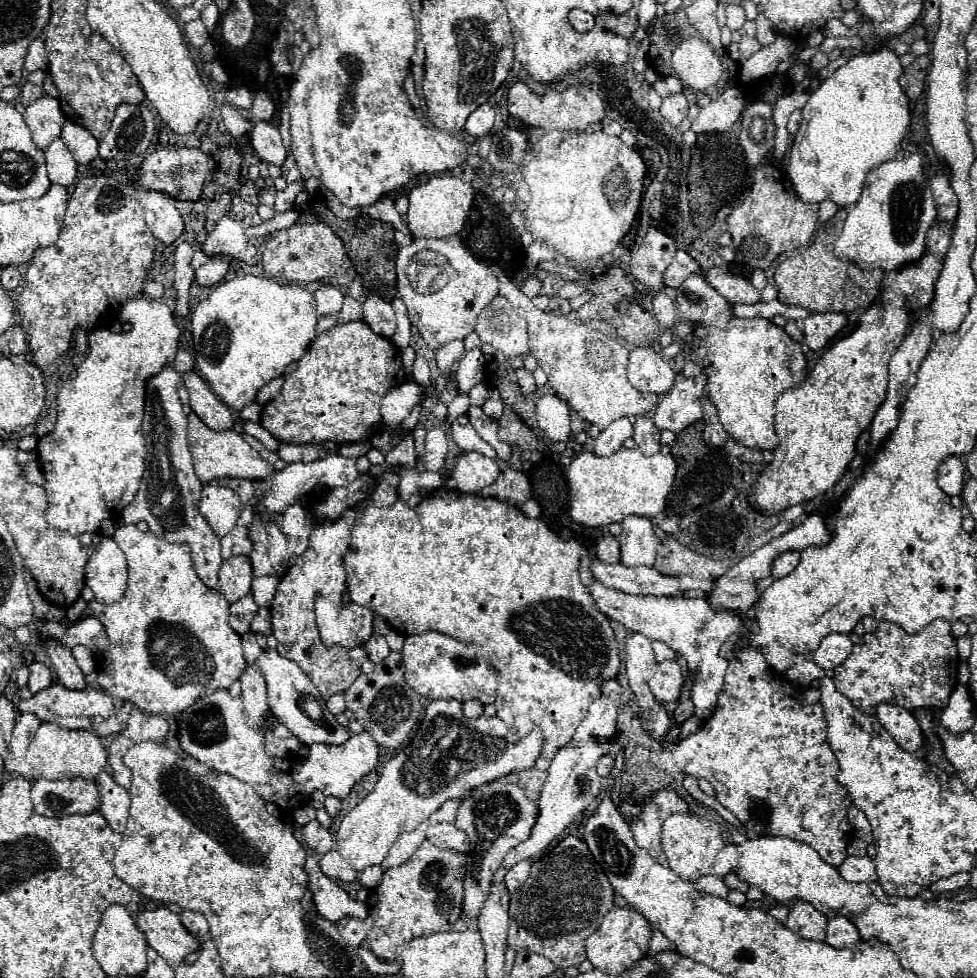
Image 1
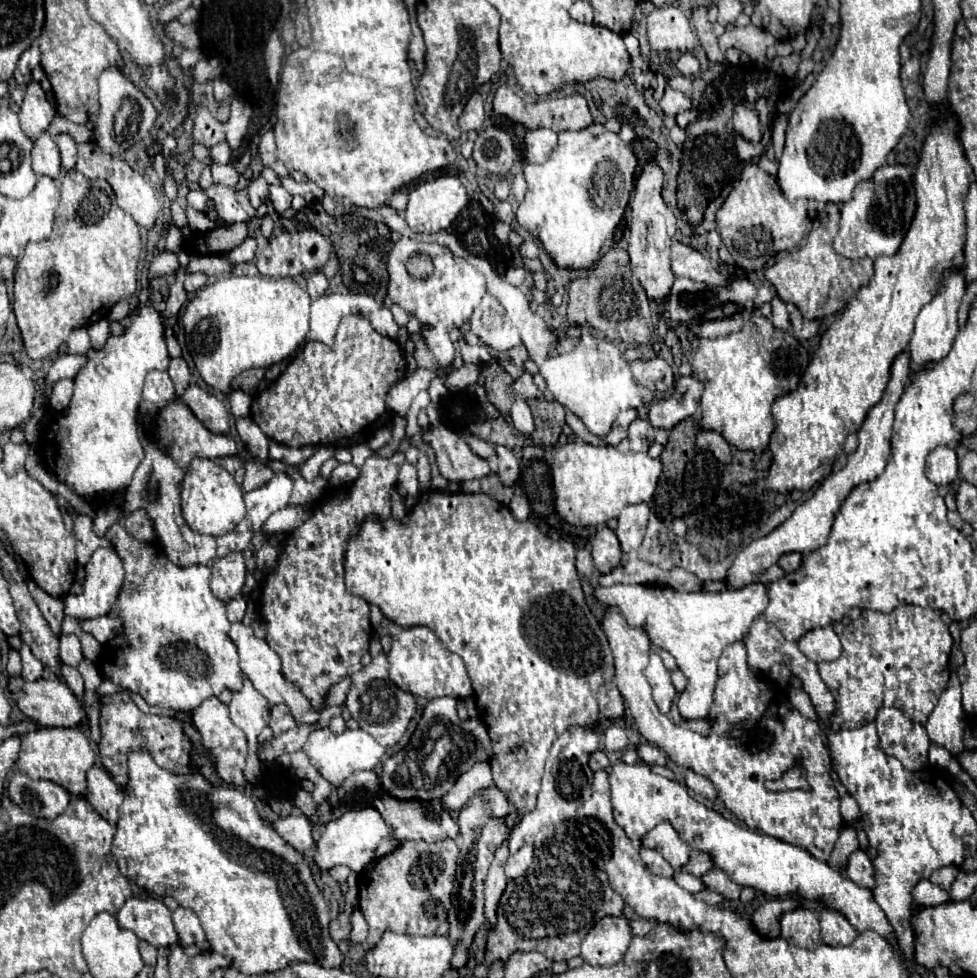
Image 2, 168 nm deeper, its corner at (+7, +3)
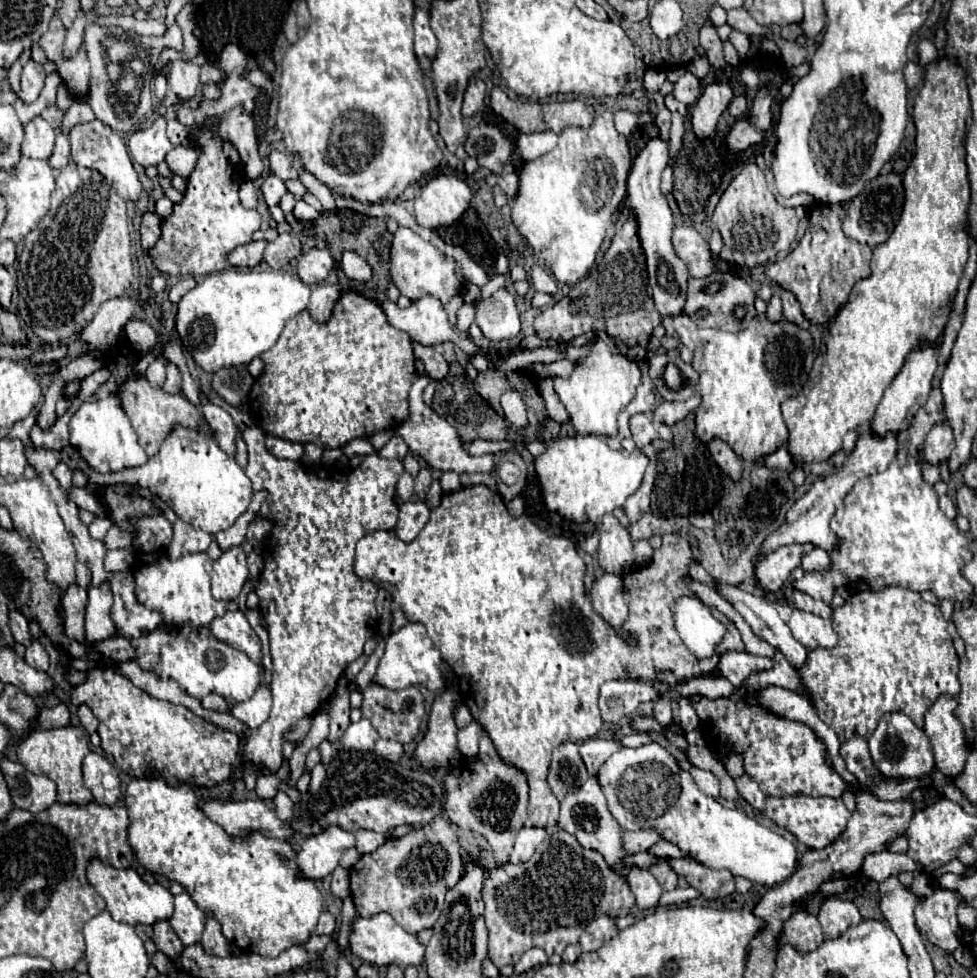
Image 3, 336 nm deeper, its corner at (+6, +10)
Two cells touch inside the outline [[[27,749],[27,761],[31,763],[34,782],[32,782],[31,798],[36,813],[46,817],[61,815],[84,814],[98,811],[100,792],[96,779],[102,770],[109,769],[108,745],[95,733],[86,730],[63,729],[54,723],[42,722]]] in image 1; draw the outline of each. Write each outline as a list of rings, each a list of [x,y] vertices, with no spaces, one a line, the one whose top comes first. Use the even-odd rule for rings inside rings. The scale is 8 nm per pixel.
[[[42,722],[28,747],[27,761],[31,763],[35,779],[60,780],[81,777],[96,782],[102,770],[109,769],[108,745],[91,731],[63,729],[54,723]]]
[[[81,777],[60,780],[36,778],[32,782],[31,798],[35,812],[46,817],[92,813],[100,806],[96,782]]]

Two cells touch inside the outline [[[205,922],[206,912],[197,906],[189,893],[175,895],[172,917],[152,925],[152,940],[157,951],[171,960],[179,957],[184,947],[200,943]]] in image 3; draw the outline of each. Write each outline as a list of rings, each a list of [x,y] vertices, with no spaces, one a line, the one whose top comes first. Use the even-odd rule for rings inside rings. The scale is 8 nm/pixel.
[[[189,893],[174,896],[174,911],[169,923],[183,945],[200,943],[205,922],[206,912],[197,906]]]
[[[169,920],[153,923],[152,929],[152,940],[155,942],[157,951],[164,953],[171,960],[179,957],[179,954],[182,953],[186,946],[181,943],[179,937],[171,928]]]

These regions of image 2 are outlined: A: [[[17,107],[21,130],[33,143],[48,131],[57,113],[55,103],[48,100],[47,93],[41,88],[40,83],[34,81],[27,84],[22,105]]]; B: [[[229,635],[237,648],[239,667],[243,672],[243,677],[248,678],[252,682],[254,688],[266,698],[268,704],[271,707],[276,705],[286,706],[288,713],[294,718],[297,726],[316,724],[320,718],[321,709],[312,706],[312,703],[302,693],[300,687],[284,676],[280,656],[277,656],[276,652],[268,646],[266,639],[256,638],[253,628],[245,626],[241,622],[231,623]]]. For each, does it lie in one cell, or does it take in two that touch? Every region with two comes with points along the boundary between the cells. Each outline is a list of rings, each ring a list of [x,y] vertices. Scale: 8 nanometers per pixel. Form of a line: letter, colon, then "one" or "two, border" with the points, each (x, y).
A: one
B: one

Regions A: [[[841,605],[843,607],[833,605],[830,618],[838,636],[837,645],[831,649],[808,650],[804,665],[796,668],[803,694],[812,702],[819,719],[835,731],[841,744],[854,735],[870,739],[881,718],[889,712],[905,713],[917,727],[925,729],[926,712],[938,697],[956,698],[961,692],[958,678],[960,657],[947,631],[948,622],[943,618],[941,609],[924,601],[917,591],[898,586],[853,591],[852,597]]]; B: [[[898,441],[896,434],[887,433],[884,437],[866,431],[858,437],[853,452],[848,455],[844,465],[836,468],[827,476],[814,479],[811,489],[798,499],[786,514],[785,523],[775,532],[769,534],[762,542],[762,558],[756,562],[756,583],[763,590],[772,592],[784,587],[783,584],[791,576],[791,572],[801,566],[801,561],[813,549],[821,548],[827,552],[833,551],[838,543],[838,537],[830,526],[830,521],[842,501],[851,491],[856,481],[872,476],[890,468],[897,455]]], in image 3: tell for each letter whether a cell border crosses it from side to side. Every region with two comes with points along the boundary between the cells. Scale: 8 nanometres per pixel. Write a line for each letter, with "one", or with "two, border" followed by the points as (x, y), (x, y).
A: one
B: two, border (816, 547), (811, 543), (783, 544), (767, 555), (762, 556)

